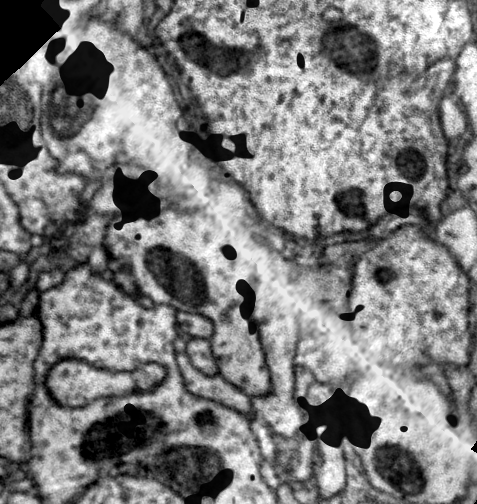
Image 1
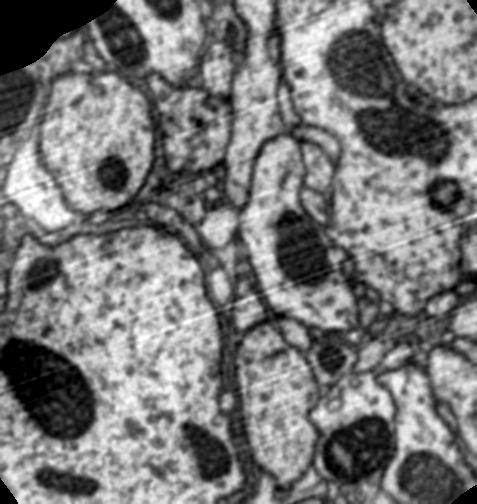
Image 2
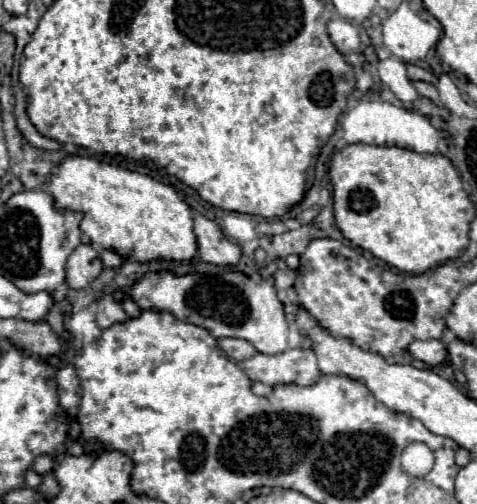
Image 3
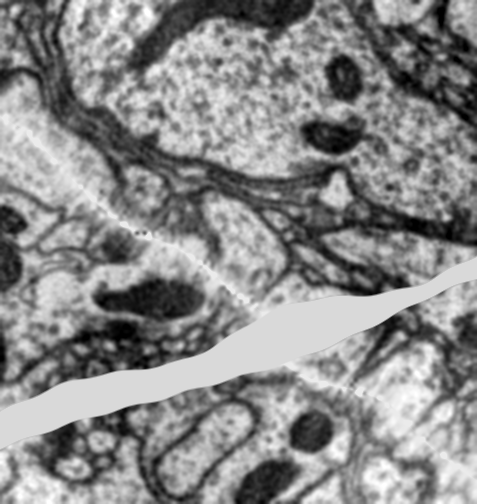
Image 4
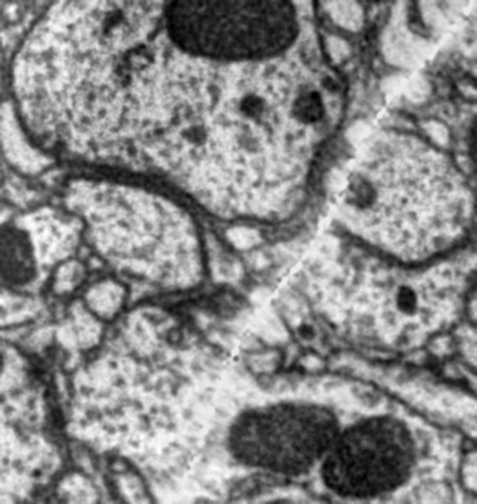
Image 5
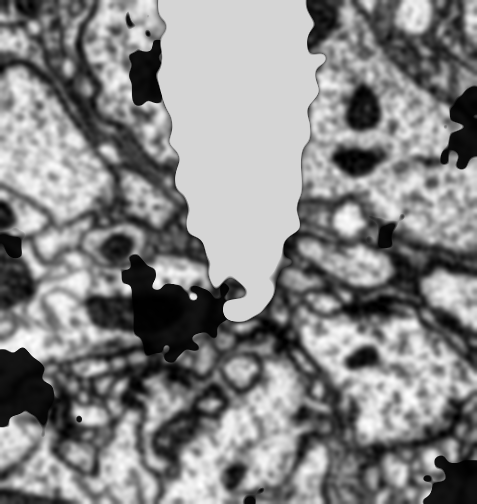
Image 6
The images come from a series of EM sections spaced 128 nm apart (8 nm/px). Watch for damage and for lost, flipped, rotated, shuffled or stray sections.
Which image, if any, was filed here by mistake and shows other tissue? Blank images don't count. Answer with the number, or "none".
none

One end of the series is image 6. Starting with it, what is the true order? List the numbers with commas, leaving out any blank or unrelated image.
6, 4, 1, 2, 3, 5

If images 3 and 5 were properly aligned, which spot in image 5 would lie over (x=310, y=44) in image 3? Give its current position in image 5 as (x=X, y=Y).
(x=305, y=53)

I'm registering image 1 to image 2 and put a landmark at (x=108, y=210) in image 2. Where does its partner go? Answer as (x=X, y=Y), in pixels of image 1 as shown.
(x=368, y=239)

